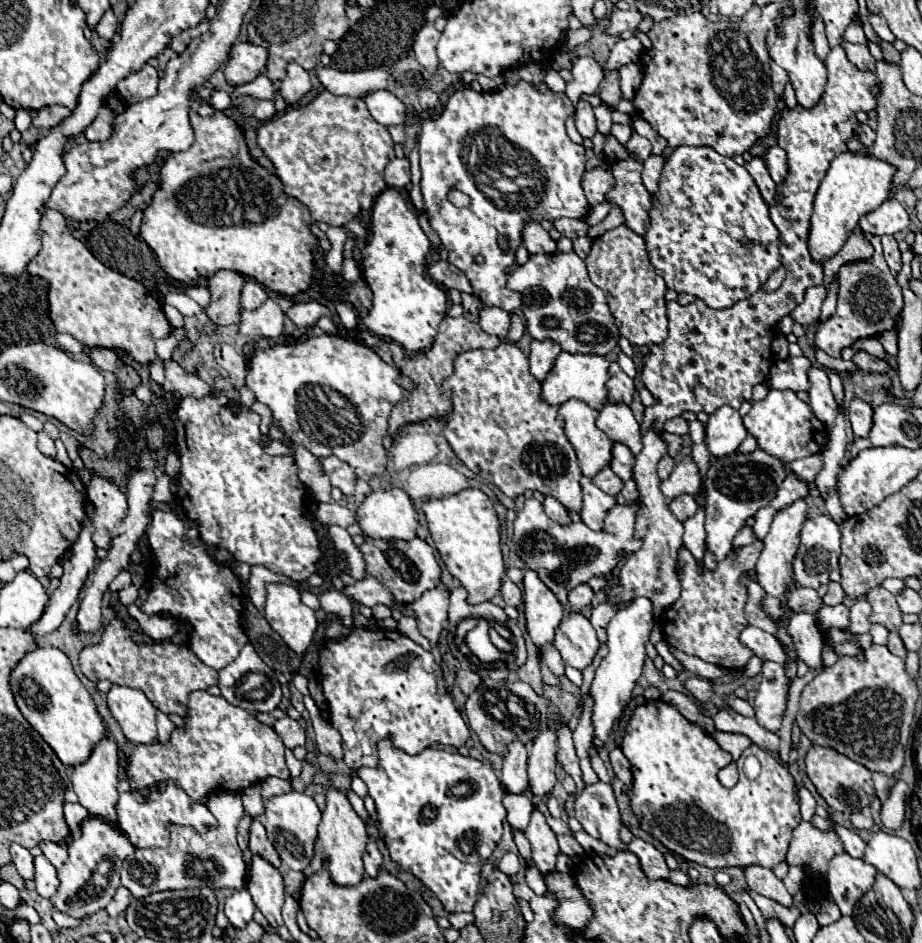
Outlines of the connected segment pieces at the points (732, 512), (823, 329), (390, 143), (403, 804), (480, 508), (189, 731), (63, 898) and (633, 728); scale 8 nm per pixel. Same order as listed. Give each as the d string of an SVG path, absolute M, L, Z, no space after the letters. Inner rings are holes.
M754 450L750 454L732 452L732 456L712 458L710 468L704 478L704 486L708 492L706 500L706 548L716 554L716 560L722 560L730 548L734 536L744 528L746 520L754 516L760 508L768 506L776 496L776 482L784 482L790 474L786 464L780 464L776 456L768 456L768 452Z
M866 234L866 238L876 248L876 256L862 262L844 264L838 272L840 276L840 292L838 292L838 310L836 314L820 324L816 332L816 344L830 356L840 356L846 346L852 346L854 342L868 338L868 336L880 336L886 330L892 330L898 324L898 314L902 312L904 300L902 300L902 288L898 286L898 280L892 276L888 264L882 258L882 244L878 236Z
M324 90L310 104L302 108L292 108L278 118L266 122L258 128L258 144L272 160L278 178L284 182L288 196L298 198L312 212L316 222L326 222L330 226L344 226L354 220L362 208L370 210L376 196L384 192L384 168L388 160L394 158L394 140L386 126L378 124L368 112L364 100L334 96Z
M386 740L378 742L378 754L378 766L360 768L356 770L356 776L364 780L370 798L376 802L378 820L386 834L390 858L402 870L422 880L446 912L472 912L474 902L478 900L482 866L496 848L502 836L502 824L506 820L506 808L502 806L504 792L496 772L486 762L436 748L426 748L424 752L410 756Z
M466 488L454 496L432 498L422 506L422 510L440 558L448 566L450 574L468 590L468 604L492 600L500 592L506 572L500 550L500 522L492 500L478 488Z
M204 690L192 692L190 702L188 702L188 716L184 720L186 720L186 728L178 728L172 734L170 746L162 746L162 744L154 742L148 746L134 748L126 772L132 780L132 790L134 790L136 798L142 800L142 796L146 796L150 792L152 782L160 782L160 780L168 780L168 778L180 782L180 786L186 790L186 794L198 802L208 800L208 792L214 792L214 790L242 792L244 788L258 784L268 776L290 778L286 762L284 762L284 744L282 744L280 736L274 732L274 728L258 722L258 718L252 716L250 712L228 704L222 696L218 698Z
M88 818L82 824L82 836L68 846L68 854L70 854L68 862L58 870L60 888L54 896L54 908L80 920L80 918L86 918L86 916L106 908L106 904L112 900L114 892L120 886L122 862L128 856L132 856L132 844L112 824L108 824L100 818ZM102 860L108 860L112 864L110 872L106 876L106 884L96 880L96 870Z
M654 700L634 710L626 728L622 752L632 764L634 786L632 786L630 798L632 798L634 814L638 816L642 828L648 834L652 834L666 850L682 856L688 862L702 864L708 868L728 868L728 866L746 868L752 864L774 868L784 860L788 852L788 844L792 840L792 830L802 820L798 786L792 774L788 772L788 768L784 768L768 752L764 752L754 744L746 748L736 762L740 772L736 786L724 788L718 782L716 774L720 768L724 768L730 762L730 754L724 752L706 730L686 720L672 704L664 700ZM750 754L754 754L762 764L762 772L754 780L748 780L742 772L744 756L750 756Z

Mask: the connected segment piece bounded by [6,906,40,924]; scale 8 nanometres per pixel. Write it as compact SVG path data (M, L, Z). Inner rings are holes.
M22 906L22 908L20 908L16 914L10 914L10 912L6 912L6 916L24 916L24 918L26 918L30 924L40 923L40 917L38 913L31 906Z

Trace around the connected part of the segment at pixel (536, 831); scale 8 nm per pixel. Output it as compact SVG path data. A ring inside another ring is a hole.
M540 810L532 812L532 820L526 828L526 838L530 840L532 846L532 858L536 868L546 876L550 872L554 872L556 866L556 856L560 854L558 850L558 842L556 842L556 834L550 830L550 826L546 824L546 818Z

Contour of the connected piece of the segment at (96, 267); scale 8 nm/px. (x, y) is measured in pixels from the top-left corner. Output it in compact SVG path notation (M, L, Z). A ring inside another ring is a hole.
M44 210L40 220L40 254L30 262L28 274L44 278L48 282L48 308L50 308L50 320L56 328L56 332L64 332L74 336L78 342L86 344L88 348L110 348L110 350L124 350L128 356L132 356L140 364L152 364L156 356L154 340L166 338L170 334L170 322L162 312L160 302L136 280L126 278L124 274L104 266L92 250L82 244L78 238L72 236L72 226L68 228L66 218L58 214L56 210Z

